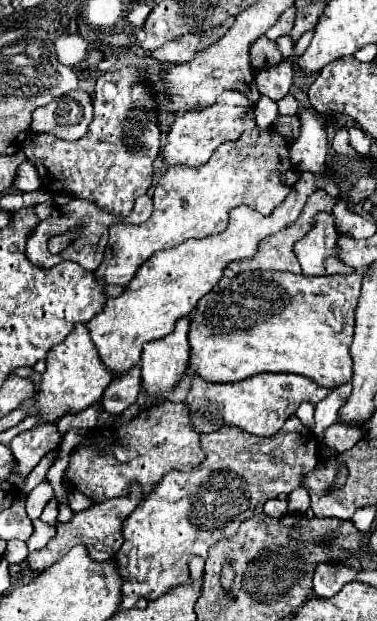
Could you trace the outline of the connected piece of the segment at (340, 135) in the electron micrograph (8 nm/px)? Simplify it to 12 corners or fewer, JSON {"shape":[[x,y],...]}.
{"shape":[[338,129],[332,146],[340,156],[354,158],[346,129]]}

